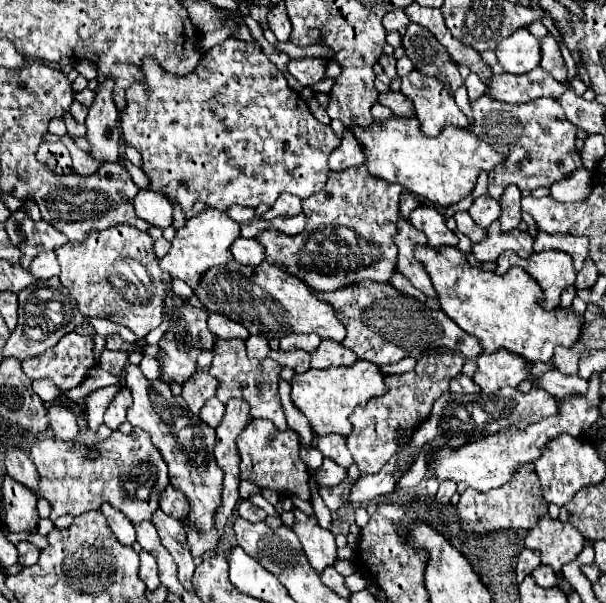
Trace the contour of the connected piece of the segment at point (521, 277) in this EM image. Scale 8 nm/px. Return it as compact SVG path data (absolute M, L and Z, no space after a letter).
M416 245L414 257L428 271L442 311L454 319L460 329L476 337L484 353L494 353L504 347L524 359L530 359L530 363L548 363L556 347L572 347L578 341L582 317L574 315L572 309L544 311L538 305L538 283L520 267L512 267L504 275L484 271L482 267L470 265L458 247L434 249L430 245Z

